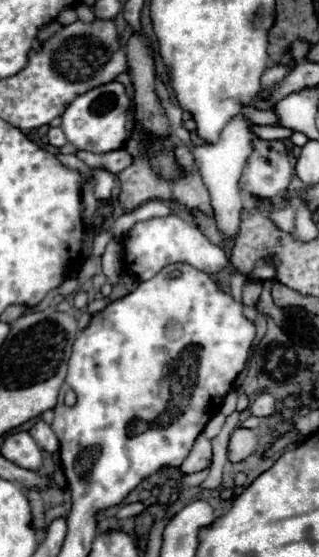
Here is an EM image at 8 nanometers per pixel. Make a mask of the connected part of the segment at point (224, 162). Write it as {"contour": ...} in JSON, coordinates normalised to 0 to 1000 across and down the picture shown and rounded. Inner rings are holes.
{"contour":[[[743,206],[705,224],[680,257],[636,257],[630,264],[605,268],[618,303],[661,350],[661,372],[674,379],[680,404],[705,422],[730,422],[749,411],[749,386],[755,386],[755,375],[768,372],[768,354],[755,346],[749,321],[787,278],[787,253],[793,253],[787,217],[768,206]]]}

